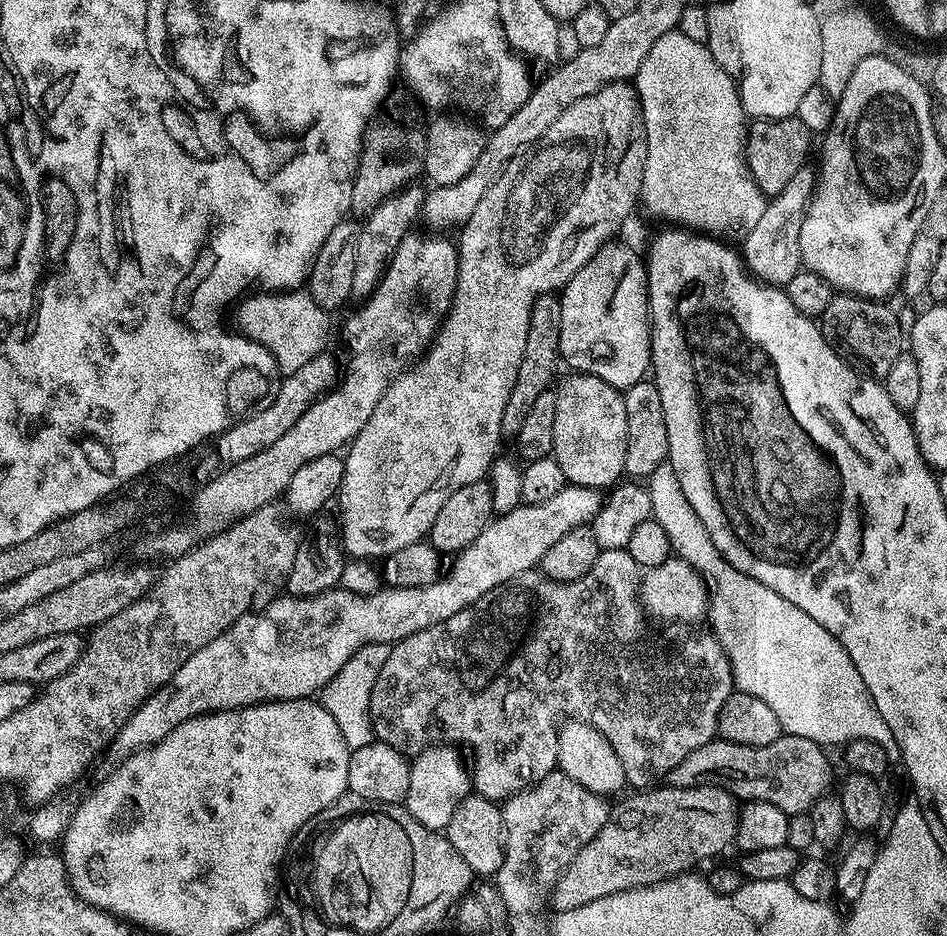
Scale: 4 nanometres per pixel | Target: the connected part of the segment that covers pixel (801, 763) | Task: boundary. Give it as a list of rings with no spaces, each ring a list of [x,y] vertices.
[[[781,734],[770,746],[742,746],[729,740],[719,738],[706,742],[706,746],[698,746],[694,754],[686,754],[678,766],[668,773],[666,780],[673,788],[697,788],[700,784],[715,784],[735,796],[737,801],[770,802],[778,806],[788,817],[803,812],[811,812],[812,804],[829,791],[828,783],[832,780],[832,768],[828,765],[828,756],[823,747],[810,738]]]

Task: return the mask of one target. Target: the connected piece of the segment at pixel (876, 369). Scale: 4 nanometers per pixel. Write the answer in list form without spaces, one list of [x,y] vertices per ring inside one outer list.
[[[851,294],[833,295],[830,306],[818,317],[820,333],[828,340],[828,345],[836,351],[844,361],[860,376],[866,376],[873,380],[883,381],[890,374],[890,366],[898,362],[898,358],[906,348],[906,328],[900,325],[896,312],[887,308],[887,303],[878,300],[867,300],[864,296]]]

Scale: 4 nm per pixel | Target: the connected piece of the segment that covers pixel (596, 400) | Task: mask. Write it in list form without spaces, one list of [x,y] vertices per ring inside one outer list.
[[[573,371],[568,375],[572,376],[561,379],[554,388],[556,405],[551,457],[562,466],[568,484],[611,489],[625,475],[628,423],[624,392],[585,372]]]

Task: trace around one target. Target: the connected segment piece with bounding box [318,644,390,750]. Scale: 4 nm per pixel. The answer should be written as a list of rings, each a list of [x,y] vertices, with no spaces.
[[[371,644],[362,646],[330,678],[330,682],[319,693],[319,703],[323,704],[326,710],[334,717],[334,722],[338,722],[338,730],[342,730],[342,738],[346,738],[346,746],[349,750],[355,750],[373,743],[372,719],[370,718],[370,694],[374,690],[374,682],[378,682],[378,673],[382,670],[386,658],[390,658],[390,647],[387,644]]]

